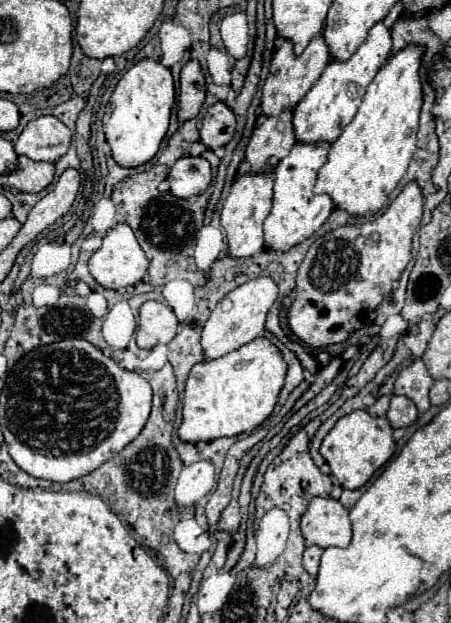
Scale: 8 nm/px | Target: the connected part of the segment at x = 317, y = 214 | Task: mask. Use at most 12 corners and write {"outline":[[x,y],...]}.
{"outline":[[295,143],[275,167],[265,249],[289,251],[333,213],[315,195],[327,143]]}

